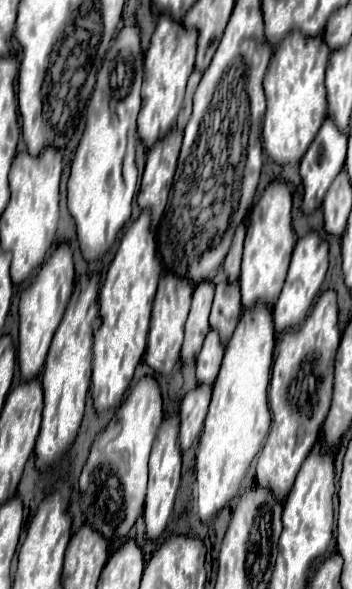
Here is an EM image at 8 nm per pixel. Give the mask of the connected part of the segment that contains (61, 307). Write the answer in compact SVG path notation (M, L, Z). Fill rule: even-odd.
M60 245L52 257L42 265L40 273L32 281L32 285L20 295L20 345L18 345L17 361L20 361L20 373L24 381L38 379L42 373L48 347L52 343L52 335L64 317L68 307L68 299L74 289L74 261L68 245Z

